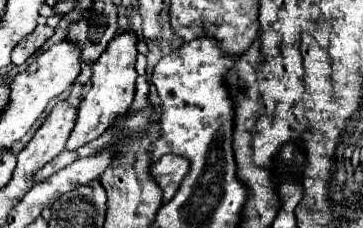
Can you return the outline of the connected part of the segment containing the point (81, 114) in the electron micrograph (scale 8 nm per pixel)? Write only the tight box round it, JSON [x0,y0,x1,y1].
[66,33,138,151]

